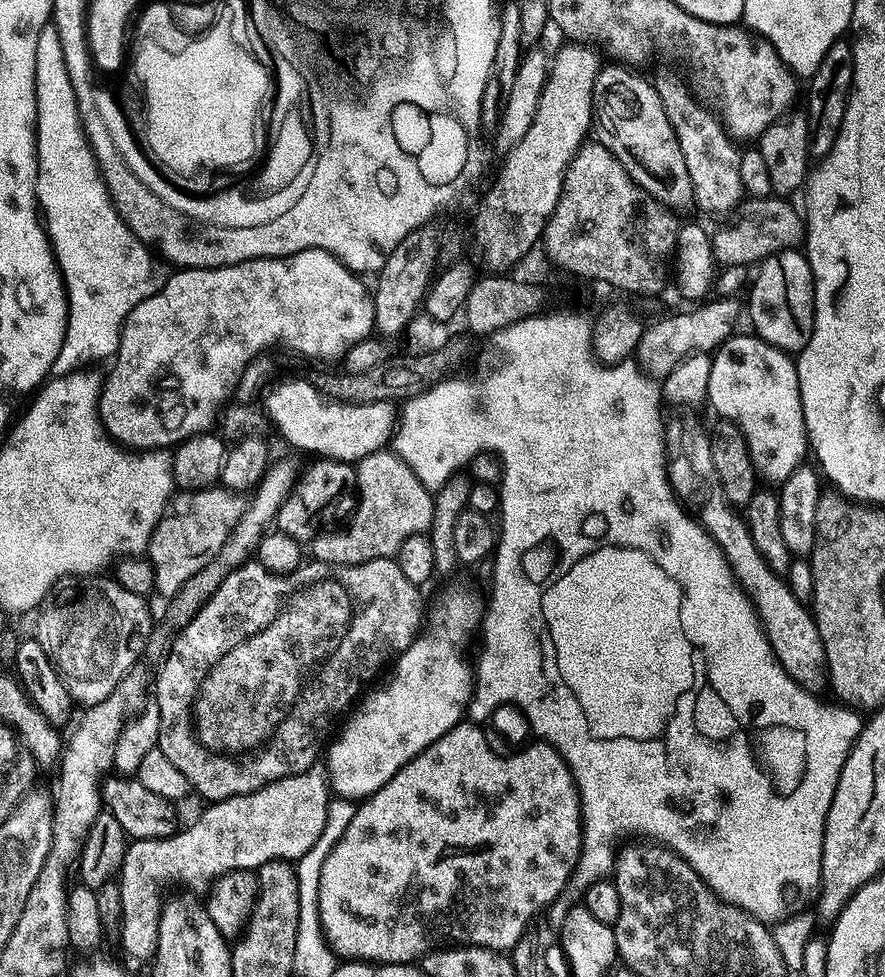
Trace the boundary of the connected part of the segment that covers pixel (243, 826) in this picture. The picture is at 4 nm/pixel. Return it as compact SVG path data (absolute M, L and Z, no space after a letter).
M309 770L307 772L300 772L297 776L284 776L281 780L271 780L266 786L262 786L258 790L254 790L250 794L242 794L241 796L231 796L225 800L218 800L207 805L208 809L189 826L188 829L177 830L168 837L162 837L159 840L137 840L133 839L131 842L136 845L136 848L132 847L130 843L128 847L132 850L132 856L124 853L124 861L128 863L128 868L121 865L118 868L118 881L121 888L121 918L118 921L118 928L120 928L120 940L124 943L124 948L133 956L136 960L148 960L151 961L156 955L156 943L158 942L158 922L160 921L160 909L162 907L162 895L160 896L160 883L169 876L172 880L181 880L188 888L201 888L201 890L207 889L211 885L212 881L217 876L224 876L228 872L233 872L239 868L246 868L249 870L259 870L264 867L264 864L270 863L272 860L285 861L285 862L297 862L307 854L309 850L316 843L319 842L319 838L323 833L323 828L327 822L327 808L330 801L330 784L326 779L323 771L316 772L317 770Z

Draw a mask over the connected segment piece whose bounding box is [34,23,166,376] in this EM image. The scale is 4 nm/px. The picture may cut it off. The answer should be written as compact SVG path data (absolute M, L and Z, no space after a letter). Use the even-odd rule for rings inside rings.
M51 23L42 26L38 34L38 50L34 54L34 82L36 83L36 202L39 211L42 213L42 223L47 231L48 239L52 246L52 254L56 257L56 266L60 271L64 291L68 297L68 325L62 342L62 350L52 367L52 376L64 376L67 372L75 372L85 366L92 366L95 360L104 360L115 357L116 350L120 346L120 330L124 327L126 318L146 298L150 298L163 286L166 279L165 265L150 251L147 244L143 244L138 237L128 228L123 216L116 210L112 203L112 197L108 194L108 187L104 185L104 180L100 176L100 167L96 165L96 156L92 153L92 145L88 143L88 136L80 125L80 111L76 101L77 85L72 84L72 76L68 73L68 60L64 57L66 45L58 42L58 30Z

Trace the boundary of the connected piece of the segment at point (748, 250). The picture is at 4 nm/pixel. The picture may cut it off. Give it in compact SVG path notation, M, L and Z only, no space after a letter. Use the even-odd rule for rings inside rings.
M775 195L766 198L744 198L731 213L729 224L711 233L713 258L723 267L763 262L775 252L795 249L806 240L806 220L788 205L789 201Z

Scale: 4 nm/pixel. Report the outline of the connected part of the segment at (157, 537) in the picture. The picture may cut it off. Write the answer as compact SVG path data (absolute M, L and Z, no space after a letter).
M223 486L184 490L173 495L146 549L153 568L155 591L175 598L185 582L198 575L218 555L245 511L245 497Z

